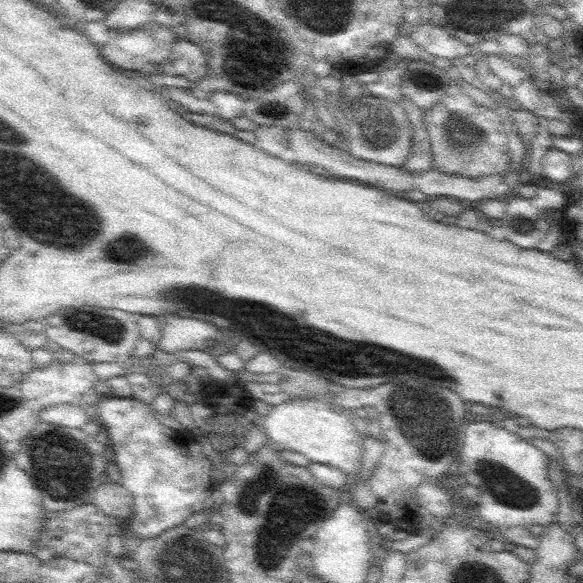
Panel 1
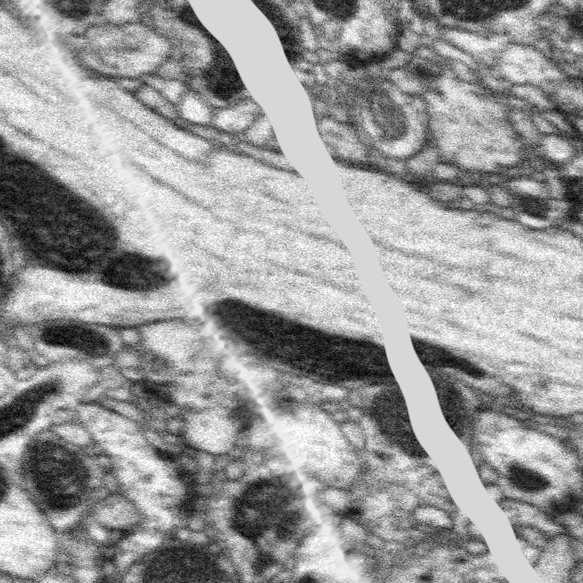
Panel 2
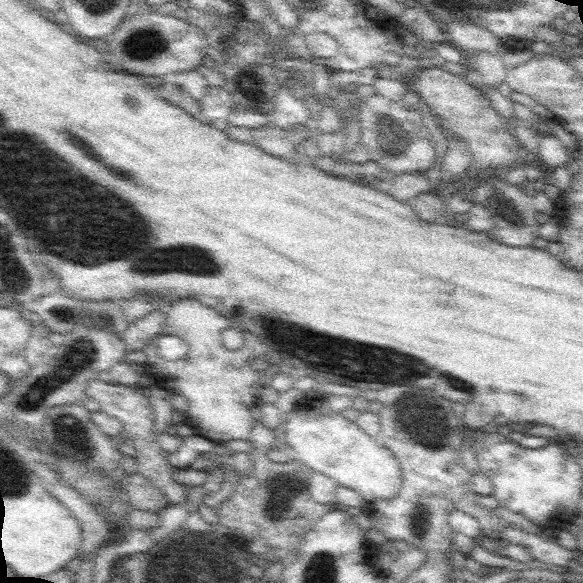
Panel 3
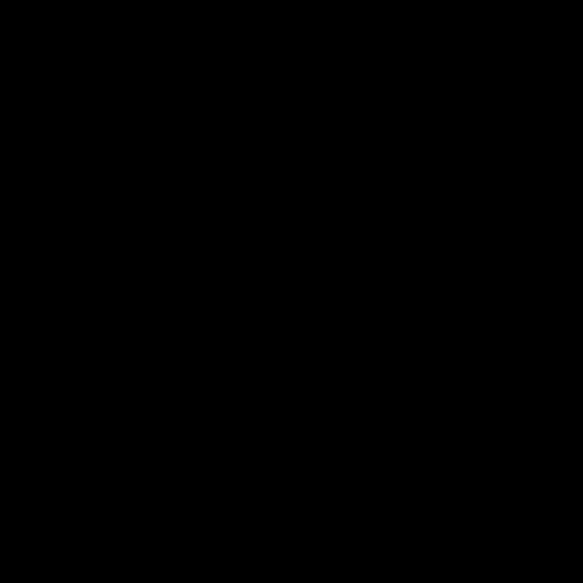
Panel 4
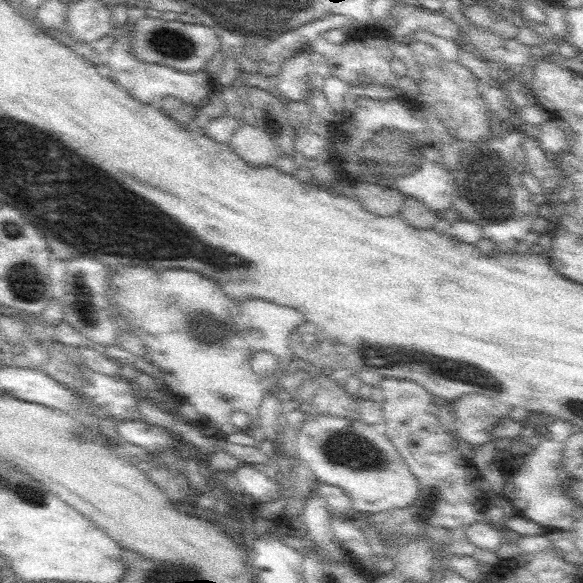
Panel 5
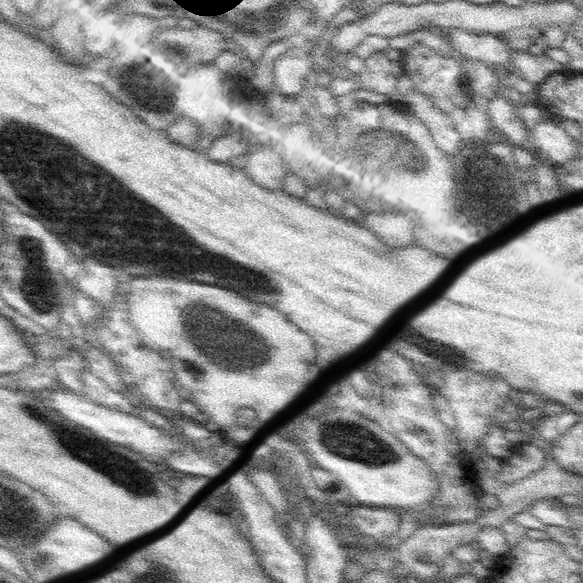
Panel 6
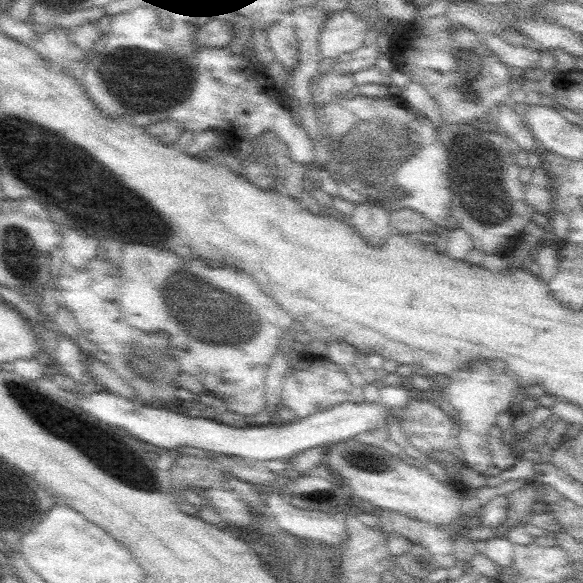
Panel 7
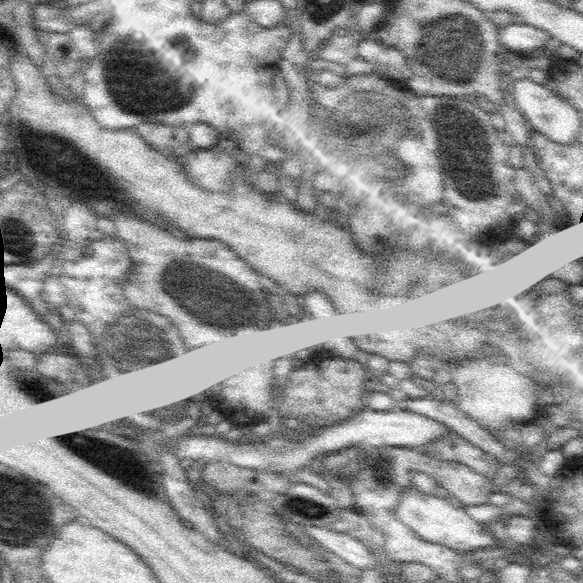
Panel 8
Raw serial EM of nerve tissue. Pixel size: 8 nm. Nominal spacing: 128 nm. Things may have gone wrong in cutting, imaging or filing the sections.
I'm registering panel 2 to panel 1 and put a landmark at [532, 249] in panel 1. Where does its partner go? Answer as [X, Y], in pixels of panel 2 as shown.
[550, 230]

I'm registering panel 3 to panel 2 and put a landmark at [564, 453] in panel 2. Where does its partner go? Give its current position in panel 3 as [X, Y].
[554, 468]

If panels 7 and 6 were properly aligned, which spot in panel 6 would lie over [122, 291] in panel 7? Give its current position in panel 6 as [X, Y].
[137, 307]

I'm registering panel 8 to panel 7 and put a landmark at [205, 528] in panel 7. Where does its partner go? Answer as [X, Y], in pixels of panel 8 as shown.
[213, 540]

